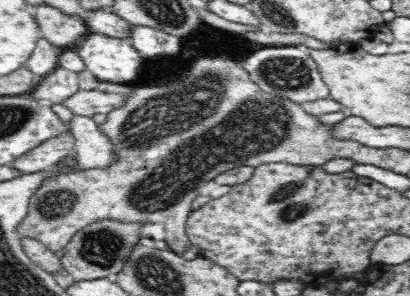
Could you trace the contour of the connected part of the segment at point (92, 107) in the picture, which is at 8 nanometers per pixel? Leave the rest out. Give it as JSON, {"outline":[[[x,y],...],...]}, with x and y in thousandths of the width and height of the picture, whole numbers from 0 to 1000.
{"outline":[[[193,304],[163,331],[151,355],[168,365],[180,389],[222,395],[229,385],[261,385],[278,365],[310,351],[315,318],[261,318],[239,304]]]}

